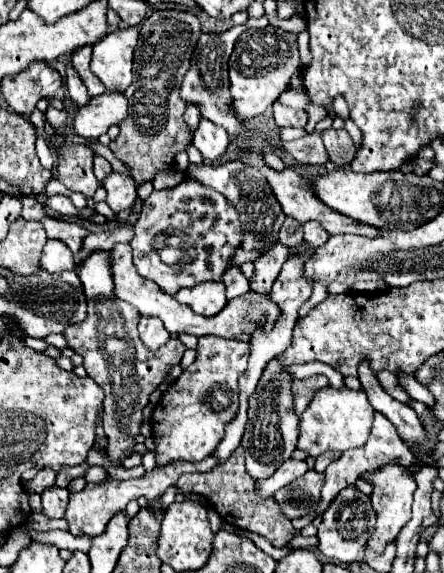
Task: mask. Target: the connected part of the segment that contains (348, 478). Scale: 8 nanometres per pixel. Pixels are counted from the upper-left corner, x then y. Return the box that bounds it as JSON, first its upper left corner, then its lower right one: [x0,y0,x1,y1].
[315,412,415,516]

